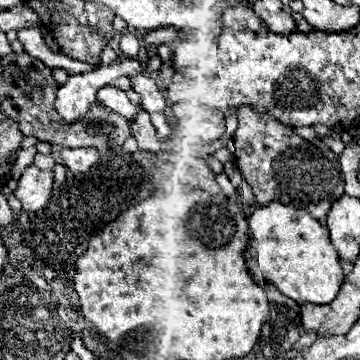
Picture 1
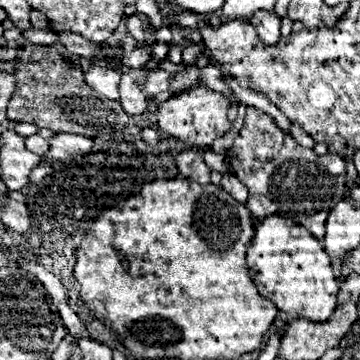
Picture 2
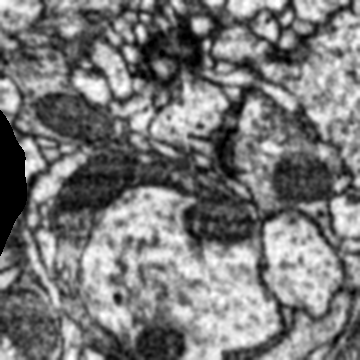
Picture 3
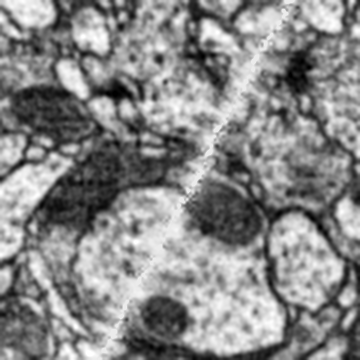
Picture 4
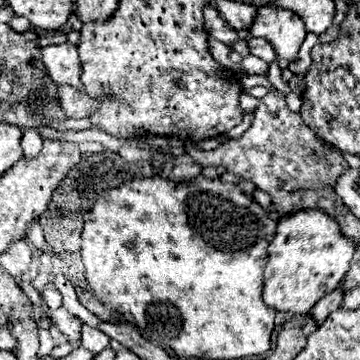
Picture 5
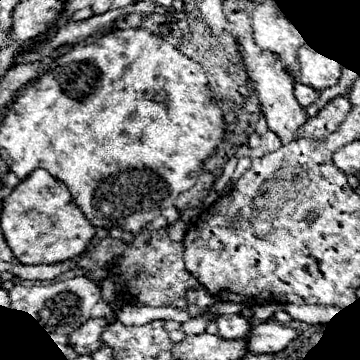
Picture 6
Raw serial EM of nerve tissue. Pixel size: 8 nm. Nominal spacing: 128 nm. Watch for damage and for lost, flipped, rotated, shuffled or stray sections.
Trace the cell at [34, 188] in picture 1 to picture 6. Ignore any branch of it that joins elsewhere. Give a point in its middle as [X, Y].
[319, 68]

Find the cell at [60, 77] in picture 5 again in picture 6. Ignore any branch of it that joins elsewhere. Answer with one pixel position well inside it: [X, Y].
[351, 159]

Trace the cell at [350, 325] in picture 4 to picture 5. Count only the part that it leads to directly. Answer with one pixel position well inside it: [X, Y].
[356, 298]

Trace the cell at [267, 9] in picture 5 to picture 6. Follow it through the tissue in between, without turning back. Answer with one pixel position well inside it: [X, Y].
[218, 355]

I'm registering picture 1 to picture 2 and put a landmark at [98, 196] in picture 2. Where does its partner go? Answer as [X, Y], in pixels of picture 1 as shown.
[97, 209]

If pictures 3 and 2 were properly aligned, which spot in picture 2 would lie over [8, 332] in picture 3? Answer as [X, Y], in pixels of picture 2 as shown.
[3, 326]

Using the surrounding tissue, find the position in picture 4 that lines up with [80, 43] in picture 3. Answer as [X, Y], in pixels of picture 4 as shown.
[78, 38]

